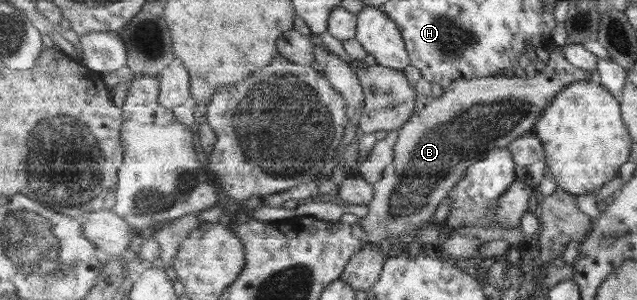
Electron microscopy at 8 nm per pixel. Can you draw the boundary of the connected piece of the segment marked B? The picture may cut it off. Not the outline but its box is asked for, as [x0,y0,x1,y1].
[358,44,593,247]

